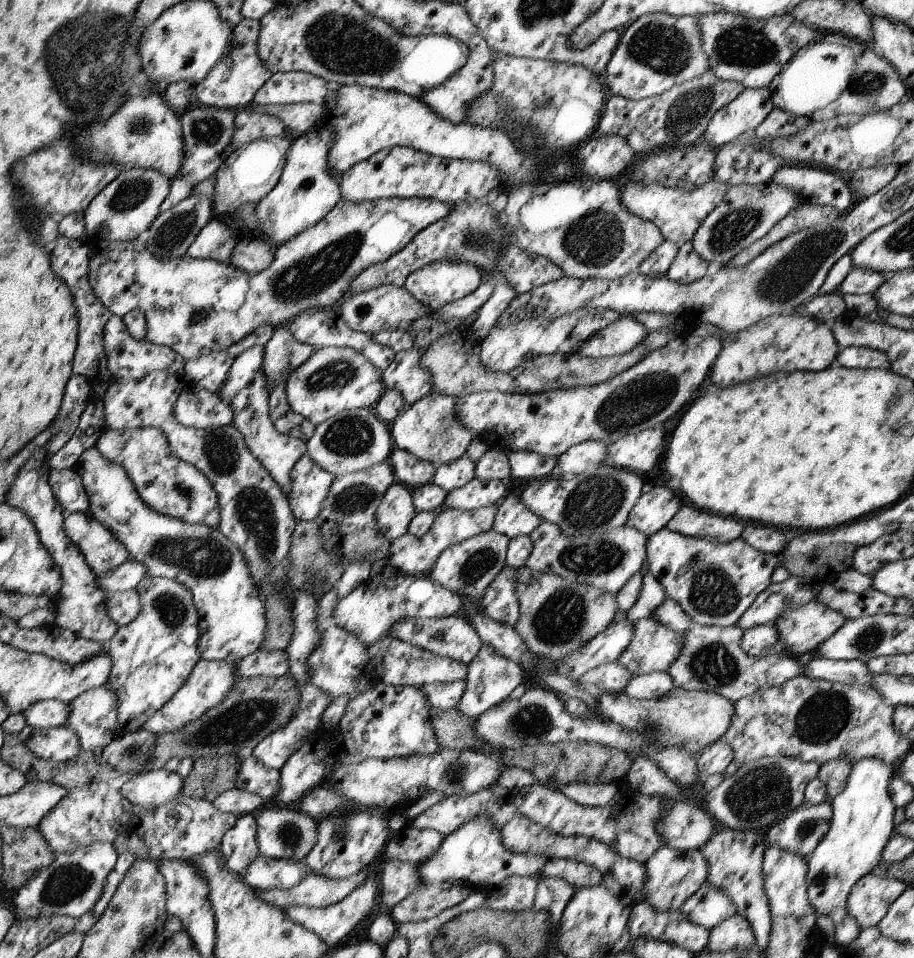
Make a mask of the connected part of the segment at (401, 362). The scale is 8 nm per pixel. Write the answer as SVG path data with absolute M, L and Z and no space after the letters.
M411 349L395 353L394 360L383 370L386 389L402 393L404 410L417 400L431 393L431 376L420 365L422 353L426 349Z

